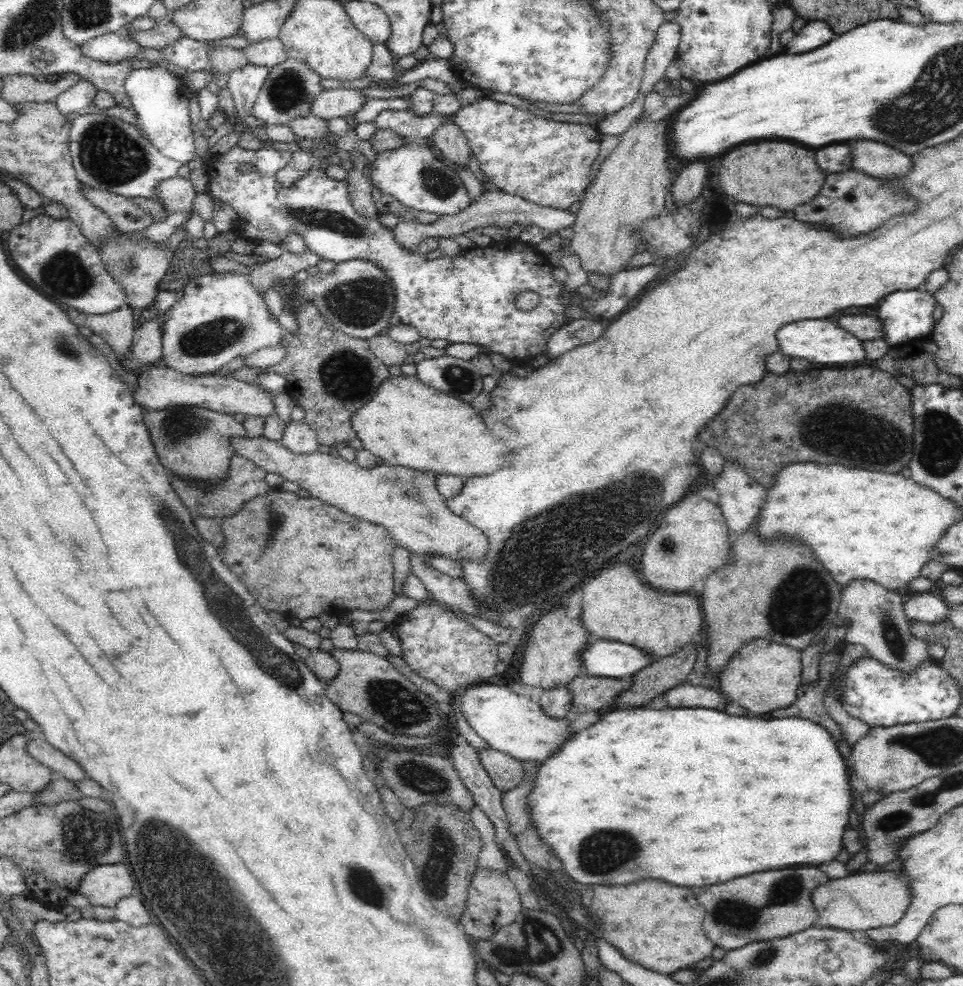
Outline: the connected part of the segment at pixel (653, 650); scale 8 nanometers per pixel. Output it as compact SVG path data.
M618 564L612 566L608 570L602 570L598 576L594 576L592 580L588 580L582 586L582 600L580 600L582 609L582 621L584 630L588 631L588 635L596 636L604 640L612 642L628 643L628 646L639 647L644 654L647 654L653 662L666 658L668 655L679 651L686 644L699 639L703 633L702 628L702 610L700 604L690 598L690 596L664 596L658 594L650 588L646 588L638 576L634 574L634 570L626 564Z

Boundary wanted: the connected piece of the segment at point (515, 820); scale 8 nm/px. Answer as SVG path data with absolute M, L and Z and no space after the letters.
M518 758L517 761L522 765L524 776L514 788L506 791L501 800L508 819L509 832L514 837L520 837L531 826L527 815L527 794L534 786L536 771L541 765L538 760L520 760Z

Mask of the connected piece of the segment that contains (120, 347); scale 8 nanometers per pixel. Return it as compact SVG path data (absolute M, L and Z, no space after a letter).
M128 304L108 314L84 314L75 308L68 308L66 314L76 326L87 326L92 333L108 340L119 360L128 352L135 333L132 308Z

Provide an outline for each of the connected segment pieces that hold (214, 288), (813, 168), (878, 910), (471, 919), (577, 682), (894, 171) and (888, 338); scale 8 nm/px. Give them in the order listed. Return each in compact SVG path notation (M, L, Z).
M225 270L195 276L182 288L183 294L165 312L161 334L161 360L168 368L186 376L217 374L236 355L246 356L265 348L274 346L283 338L284 330L279 323L268 317L264 298L255 291L249 279L249 273Z
M762 142L752 146L742 146L722 158L720 186L722 190L754 206L786 206L794 208L798 204L810 202L822 188L824 172L816 164L816 150L800 148L786 142Z
M855 872L842 878L829 879L826 884L816 888L811 896L812 906L819 918L818 926L850 932L894 926L905 919L910 901L911 891L906 879L894 872Z
M476 864L467 886L467 899L458 920L461 930L475 940L493 937L500 929L516 920L522 910L522 901L509 872L488 869Z
M582 671L568 684L566 691L572 695L572 706L580 712L592 712L603 706L610 706L614 698L630 688L631 676L608 678L590 676Z
M864 140L852 153L852 169L883 179L902 178L912 170L912 157L880 142Z
M921 288L914 290L898 290L882 297L882 302L877 304L880 324L883 327L885 343L892 348L906 340L926 338L933 334L936 320L934 319L935 297Z

